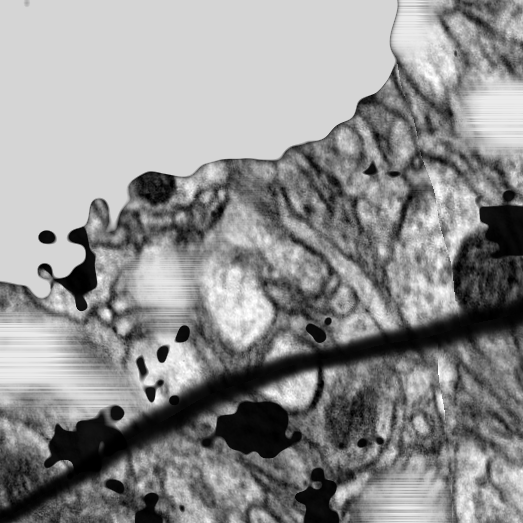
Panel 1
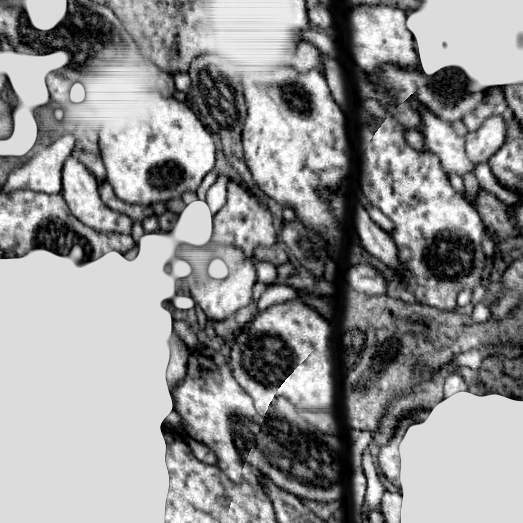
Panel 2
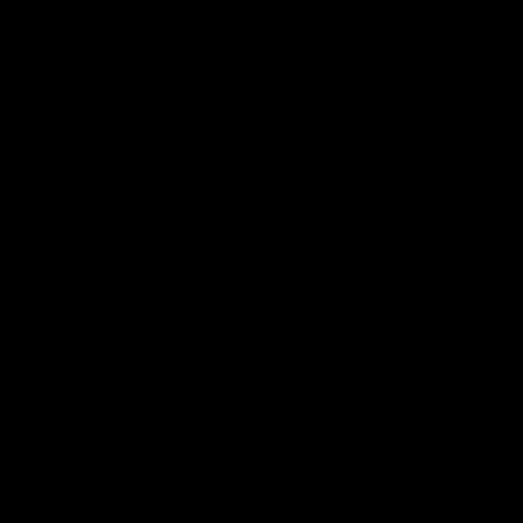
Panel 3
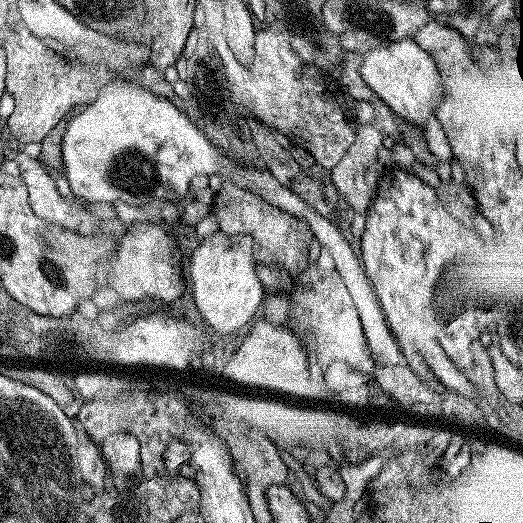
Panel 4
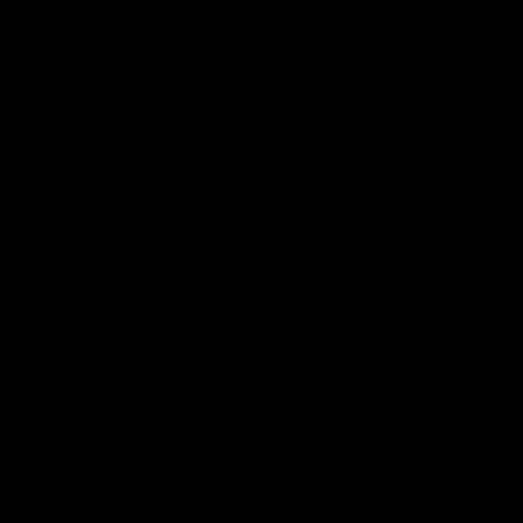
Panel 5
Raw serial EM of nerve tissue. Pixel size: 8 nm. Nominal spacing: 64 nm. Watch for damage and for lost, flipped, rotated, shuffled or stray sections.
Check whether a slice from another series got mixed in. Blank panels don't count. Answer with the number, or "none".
none

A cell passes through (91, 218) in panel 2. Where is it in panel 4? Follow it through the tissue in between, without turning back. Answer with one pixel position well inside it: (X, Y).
(47, 202)

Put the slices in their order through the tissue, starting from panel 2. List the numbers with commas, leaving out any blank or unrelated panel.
2, 1, 4

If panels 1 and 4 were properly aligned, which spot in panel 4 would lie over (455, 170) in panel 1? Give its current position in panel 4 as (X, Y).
(433, 192)

